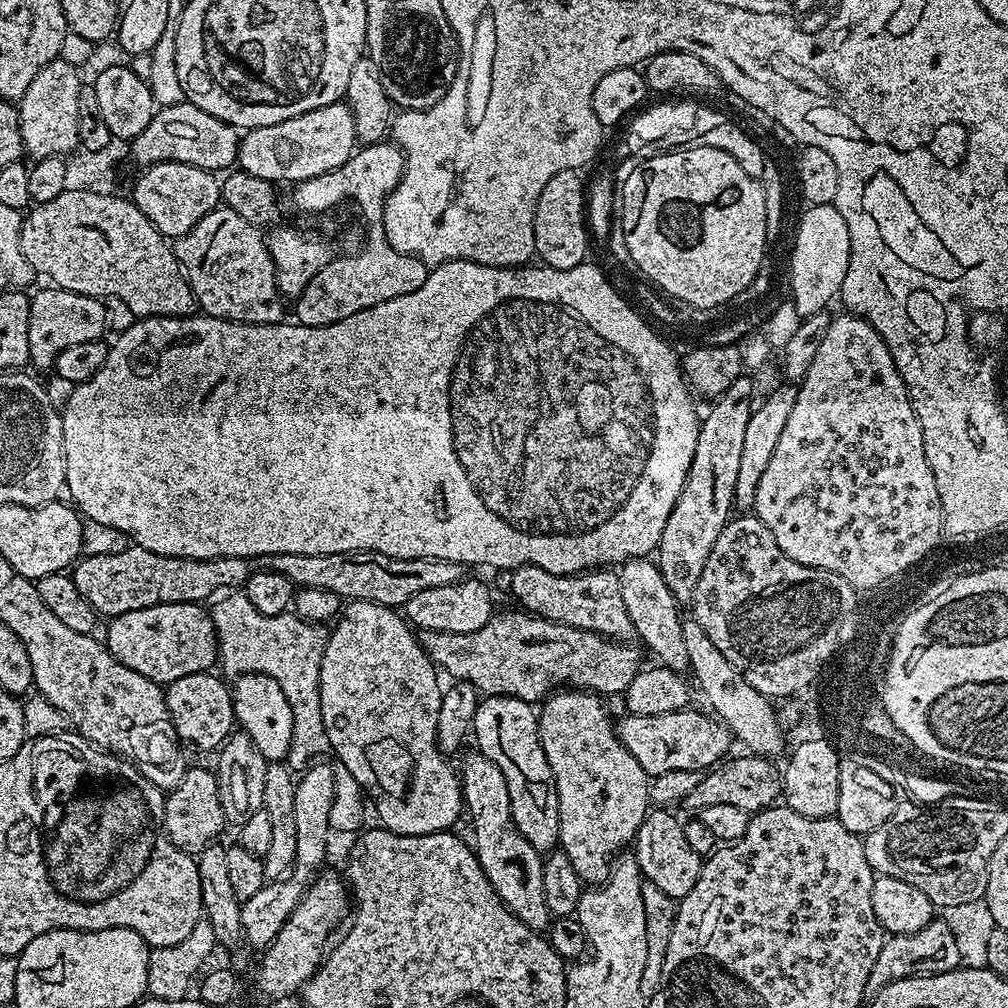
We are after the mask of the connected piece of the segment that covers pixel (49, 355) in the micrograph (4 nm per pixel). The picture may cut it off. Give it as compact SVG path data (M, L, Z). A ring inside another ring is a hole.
M44 287L48 288L34 296L30 306L30 364L31 367L51 369L62 350L101 339L108 324L108 312L104 309L103 299L65 288Z

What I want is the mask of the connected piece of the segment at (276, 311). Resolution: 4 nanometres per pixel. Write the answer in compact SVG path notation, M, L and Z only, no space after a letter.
M226 207L215 208L202 222L198 222L186 235L175 241L174 251L180 269L188 280L190 290L196 295L199 311L206 316L218 316L236 324L278 324L285 319L285 297L280 295L276 283L276 264L268 249L265 233L257 225L246 222L242 214Z

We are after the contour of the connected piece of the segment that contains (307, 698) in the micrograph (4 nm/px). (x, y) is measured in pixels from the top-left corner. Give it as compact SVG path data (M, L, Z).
M236 590L221 595L211 605L210 615L212 624L216 627L218 664L219 667L224 667L223 675L232 676L231 678L265 667L262 657L248 656L248 644L256 640L255 634L248 632L248 628L254 627L256 620L260 623L272 624L272 648L276 651L276 656L269 658L267 674L270 678L274 678L274 682L278 682L278 686L282 686L282 694L286 694L286 702L290 702L290 710L294 714L294 734L290 738L286 763L293 770L303 770L309 764L319 761L323 757L320 755L329 751L320 705L322 654L328 641L329 629L301 620L292 610L274 617L270 614L260 614L260 611Z

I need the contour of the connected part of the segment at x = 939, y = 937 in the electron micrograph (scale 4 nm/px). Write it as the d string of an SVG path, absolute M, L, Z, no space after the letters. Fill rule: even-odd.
M933 918L929 924L922 926L922 930L914 930L914 934L889 935L885 939L882 950L878 950L874 970L870 970L870 978L866 982L866 993L869 997L873 997L878 995L886 986L890 986L890 982L898 982L907 976L949 972L961 967L961 964L953 931L941 918Z

